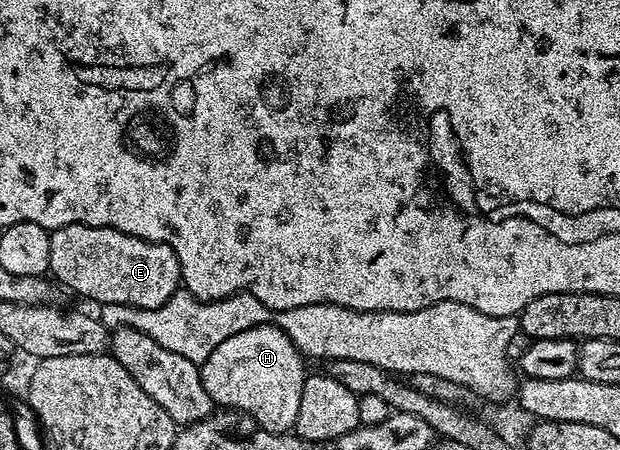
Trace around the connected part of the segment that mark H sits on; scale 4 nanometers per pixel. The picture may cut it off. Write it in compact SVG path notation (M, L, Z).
M273 323L262 324L259 328L244 330L240 334L232 334L208 354L208 358L200 366L204 390L214 399L215 405L227 404L230 408L239 408L242 412L250 412L252 419L258 423L257 427L263 432L286 434L293 429L296 414L300 411L300 396L302 387L308 375L307 361L298 347L294 345L287 332Z

